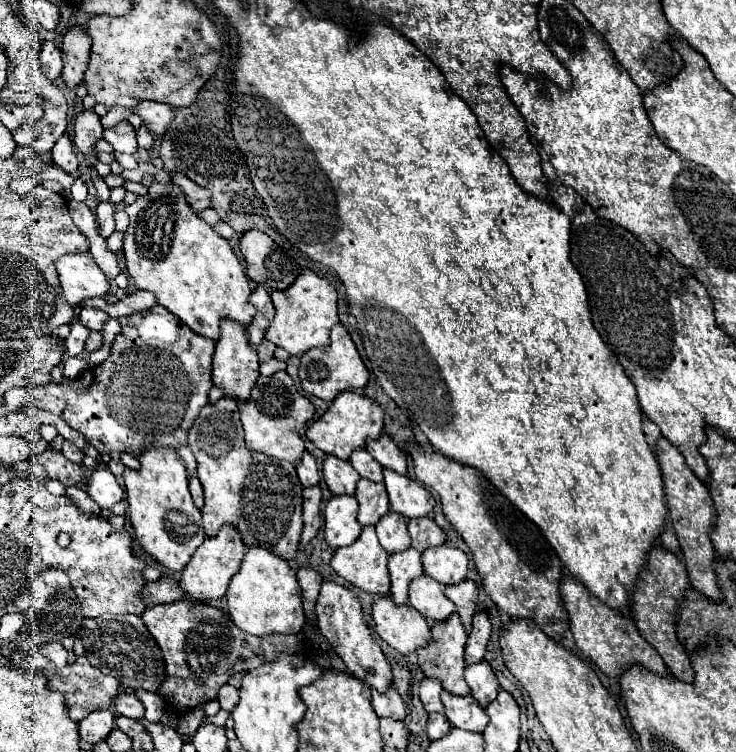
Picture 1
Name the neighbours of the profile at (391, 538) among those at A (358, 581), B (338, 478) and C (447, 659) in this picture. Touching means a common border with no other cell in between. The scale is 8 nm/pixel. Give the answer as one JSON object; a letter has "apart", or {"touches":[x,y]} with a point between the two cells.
{"A":{"touches":[379,541]},"B":"apart","C":"apart"}

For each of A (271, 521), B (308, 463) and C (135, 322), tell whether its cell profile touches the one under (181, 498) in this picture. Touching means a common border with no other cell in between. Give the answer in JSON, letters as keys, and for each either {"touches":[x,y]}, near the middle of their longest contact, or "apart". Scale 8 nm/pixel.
{"A":{"touches":[202,524]},"B":"apart","C":{"touches":[157,445]}}

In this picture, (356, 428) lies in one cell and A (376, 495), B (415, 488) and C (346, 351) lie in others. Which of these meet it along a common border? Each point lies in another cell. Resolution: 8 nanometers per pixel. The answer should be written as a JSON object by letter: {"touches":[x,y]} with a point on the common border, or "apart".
{"A":"apart","B":"apart","C":{"touches":[343,391]}}

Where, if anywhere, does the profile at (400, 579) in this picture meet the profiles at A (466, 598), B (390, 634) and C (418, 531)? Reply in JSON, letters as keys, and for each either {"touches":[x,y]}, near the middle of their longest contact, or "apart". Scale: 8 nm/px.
{"A":"apart","B":{"touches":[395,603]},"C":{"touches":[415,549]}}

